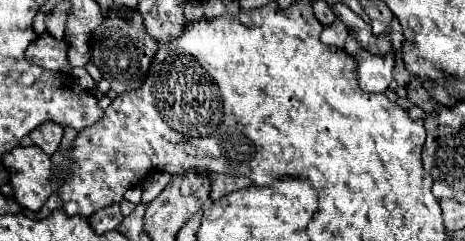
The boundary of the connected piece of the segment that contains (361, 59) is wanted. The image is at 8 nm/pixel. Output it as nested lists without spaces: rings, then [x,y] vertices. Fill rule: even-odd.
[[[352,34],[346,38],[344,52],[350,58],[354,58],[356,76],[358,76],[358,84],[362,90],[384,92],[388,88],[388,84],[392,82],[392,68],[394,68],[394,56],[392,54],[386,54],[386,56],[370,54],[356,44]]]

